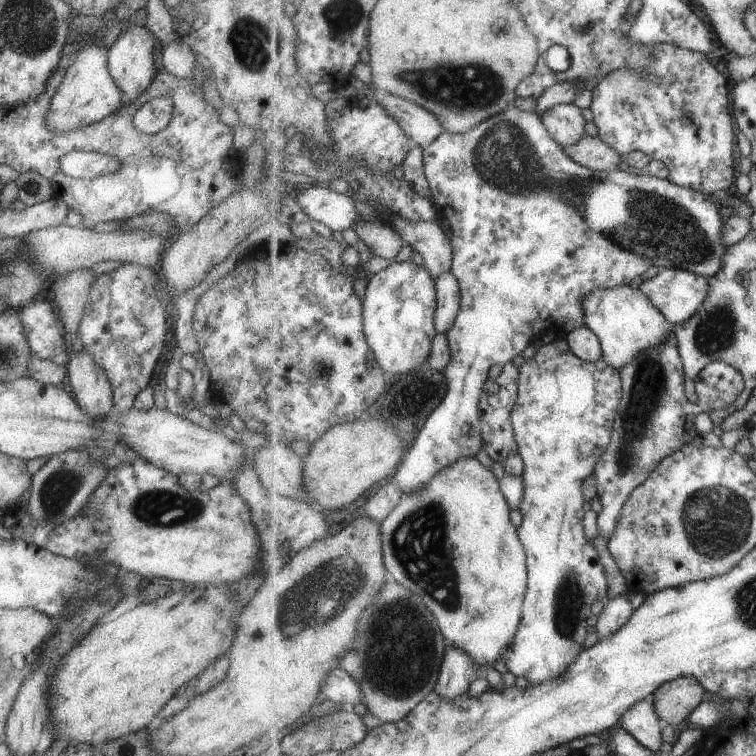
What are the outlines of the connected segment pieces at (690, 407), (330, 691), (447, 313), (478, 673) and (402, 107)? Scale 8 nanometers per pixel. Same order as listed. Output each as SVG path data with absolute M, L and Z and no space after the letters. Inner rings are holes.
M663 342L660 346L637 354L633 362L629 362L621 370L624 397L619 414L614 422L613 438L608 450L597 460L594 476L597 479L597 497L602 504L598 513L598 534L610 539L621 522L621 514L636 490L660 466L660 463L671 454L682 450L689 442L697 440L700 433L695 430L695 418L703 413L701 406L693 404L685 392L685 366L677 342Z
M340 668L333 670L332 676L323 686L322 693L323 697L348 708L364 703L365 698L365 692L363 692L359 680Z
M449 270L439 274L436 279L438 308L436 312L437 333L447 332L453 328L462 306L462 291L456 275Z
M448 648L444 665L437 684L437 692L441 692L443 698L458 698L467 694L469 686L477 679L486 679L489 688L502 690L504 688L502 674L495 668L477 666L469 654L463 650Z
M390 93L387 96L377 96L376 100L401 122L404 134L407 134L414 144L427 147L445 132L445 126L441 124L437 114L429 112L423 106Z

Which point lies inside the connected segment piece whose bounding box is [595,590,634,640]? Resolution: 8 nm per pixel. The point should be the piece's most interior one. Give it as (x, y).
(619, 611)

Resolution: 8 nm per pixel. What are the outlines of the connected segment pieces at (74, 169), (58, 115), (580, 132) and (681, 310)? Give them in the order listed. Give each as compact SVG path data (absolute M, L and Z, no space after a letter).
M94 151L67 152L59 158L59 170L73 179L89 180L103 176L107 170L109 156Z
M91 44L75 53L69 67L65 69L65 76L49 102L45 124L53 132L71 132L85 124L99 122L121 108L121 90L115 86L107 70L107 50L105 47Z
M573 103L553 106L542 118L552 138L563 147L577 144L585 137L585 126L588 122L583 116L583 110Z
M663 268L660 269L657 275L649 280L645 280L640 285L641 290L649 296L657 309L672 323L681 324L692 318L705 304L709 296L709 280L702 275L694 274L693 272L675 269Z

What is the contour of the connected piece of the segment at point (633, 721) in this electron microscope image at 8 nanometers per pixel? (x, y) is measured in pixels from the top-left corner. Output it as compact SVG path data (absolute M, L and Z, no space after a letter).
M654 696L633 706L623 718L620 725L632 736L635 736L643 746L658 752L663 746L663 734L661 734L664 721L658 716L654 706Z

